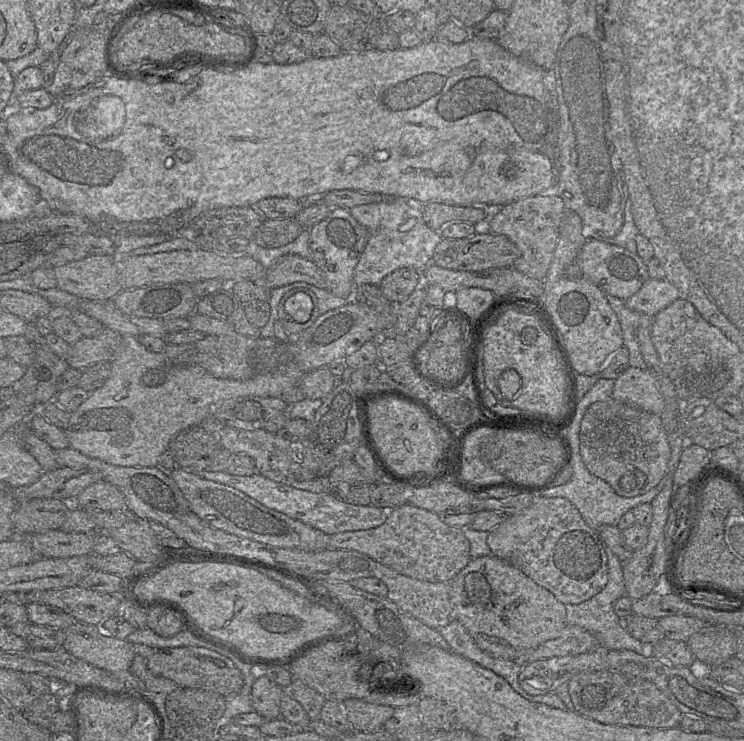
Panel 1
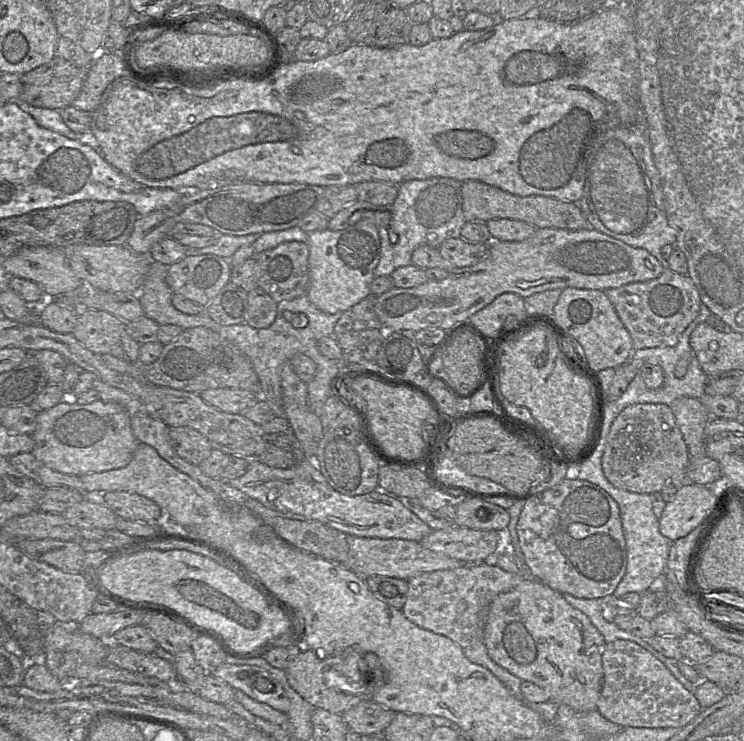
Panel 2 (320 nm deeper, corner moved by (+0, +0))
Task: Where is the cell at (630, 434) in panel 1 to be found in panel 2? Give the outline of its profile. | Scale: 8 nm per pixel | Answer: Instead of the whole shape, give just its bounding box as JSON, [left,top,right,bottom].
[601,403,689,493]

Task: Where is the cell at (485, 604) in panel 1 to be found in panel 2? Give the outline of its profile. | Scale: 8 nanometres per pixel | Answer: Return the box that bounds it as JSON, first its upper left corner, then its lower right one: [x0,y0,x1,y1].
[483,579,607,712]

